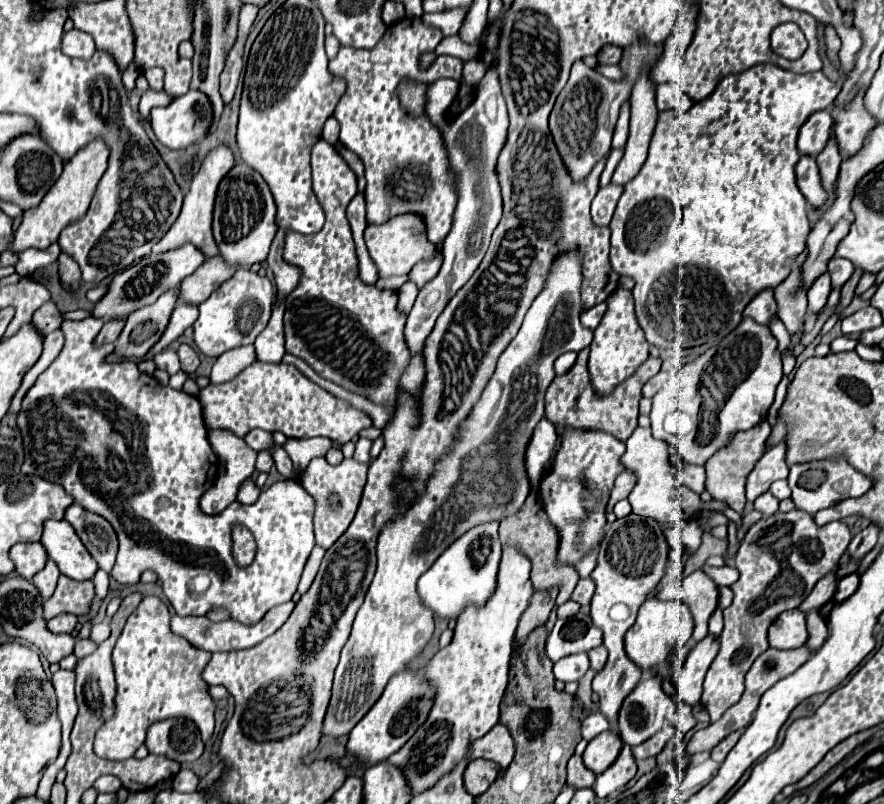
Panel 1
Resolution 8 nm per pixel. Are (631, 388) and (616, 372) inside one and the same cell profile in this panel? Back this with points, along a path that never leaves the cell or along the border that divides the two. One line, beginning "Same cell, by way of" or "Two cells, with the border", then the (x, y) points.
Two cells, with the border (590, 347), (590, 356), (588, 357), (589, 376), (593, 390), (602, 397), (612, 394), (615, 388), (619, 387), (619, 384), (633, 376), (650, 357)

